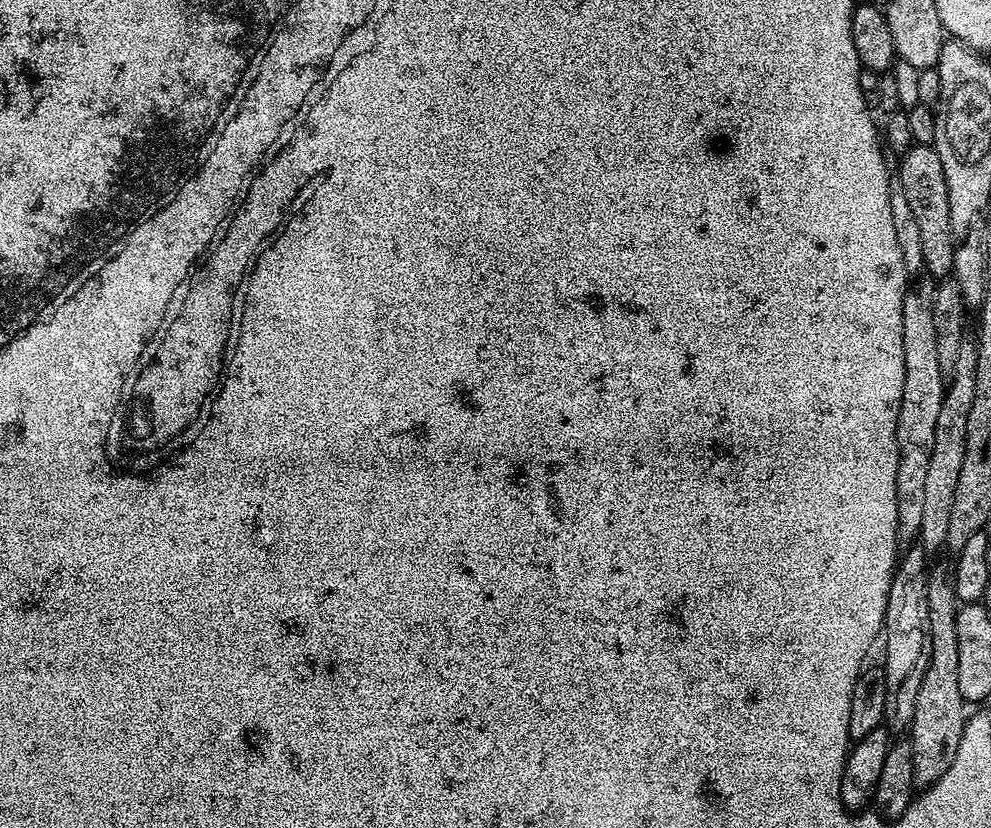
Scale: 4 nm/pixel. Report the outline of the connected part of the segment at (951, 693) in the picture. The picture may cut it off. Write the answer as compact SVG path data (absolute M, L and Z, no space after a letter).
M936 564L933 568L931 565L928 572L930 666L926 666L926 678L922 678L922 690L918 690L918 702L910 729L916 786L938 782L938 778L942 778L942 774L950 770L950 762L954 762L958 754L958 742L962 742L966 719L966 702L962 698L962 690L958 690L958 601L952 585L952 575L949 565L947 568L944 564Z

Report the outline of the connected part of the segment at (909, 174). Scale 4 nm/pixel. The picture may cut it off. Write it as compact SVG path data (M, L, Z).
M914 144L901 157L900 187L908 198L921 235L924 267L936 280L949 277L953 271L954 240L950 225L950 202L942 162L933 145Z

